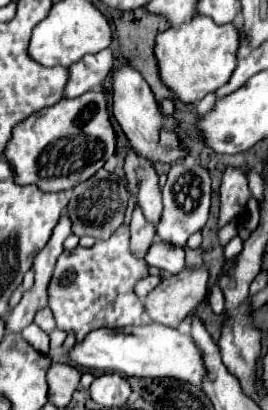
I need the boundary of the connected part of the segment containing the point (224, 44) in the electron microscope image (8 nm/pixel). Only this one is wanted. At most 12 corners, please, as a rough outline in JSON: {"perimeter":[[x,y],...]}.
{"perimeter":[[194,16],[156,38],[164,84],[186,104],[224,86],[236,24]]}

